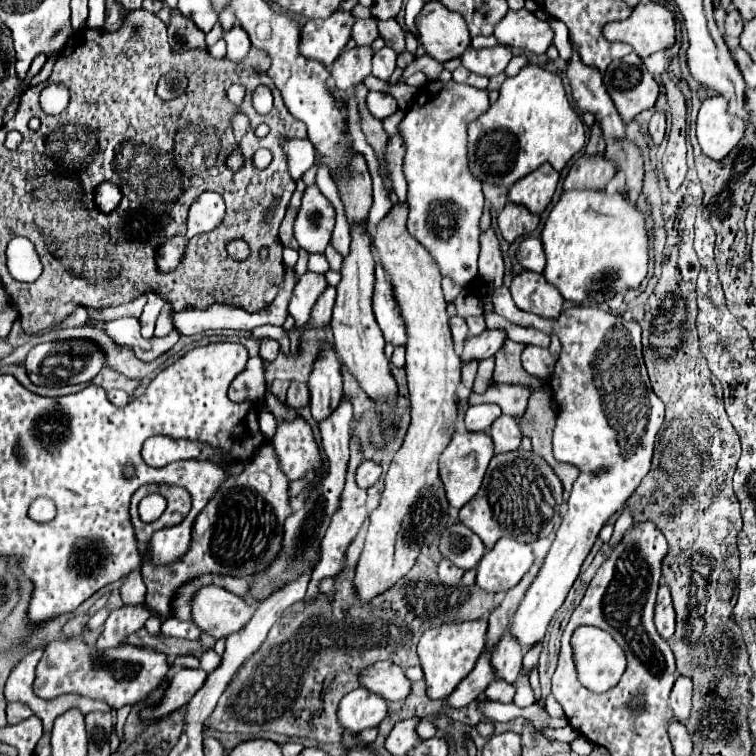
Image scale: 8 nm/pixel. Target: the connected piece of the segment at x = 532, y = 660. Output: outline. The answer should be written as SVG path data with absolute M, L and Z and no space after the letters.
M535 643L535 645L525 653L525 657L523 657L523 667L527 667L527 671L531 671L531 669L537 665L539 655L541 655L541 643Z

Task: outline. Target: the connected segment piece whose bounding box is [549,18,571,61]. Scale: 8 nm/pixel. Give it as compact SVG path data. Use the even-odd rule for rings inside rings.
M555 18L549 19L550 26L555 33L555 39L553 39L553 43L555 43L555 47L559 49L559 55L561 55L561 59L569 59L571 57L571 51L569 51L569 30L567 26Z

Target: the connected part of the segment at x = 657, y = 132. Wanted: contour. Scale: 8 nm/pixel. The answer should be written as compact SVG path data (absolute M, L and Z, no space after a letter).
M655 113L651 123L649 123L649 135L653 145L661 145L665 137L665 113Z

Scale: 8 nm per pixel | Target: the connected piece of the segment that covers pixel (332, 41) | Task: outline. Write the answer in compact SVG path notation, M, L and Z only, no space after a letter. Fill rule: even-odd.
M335 11L329 19L323 21L307 21L301 29L299 51L307 59L315 59L329 67L349 41L353 23L355 21L351 13L347 11Z

